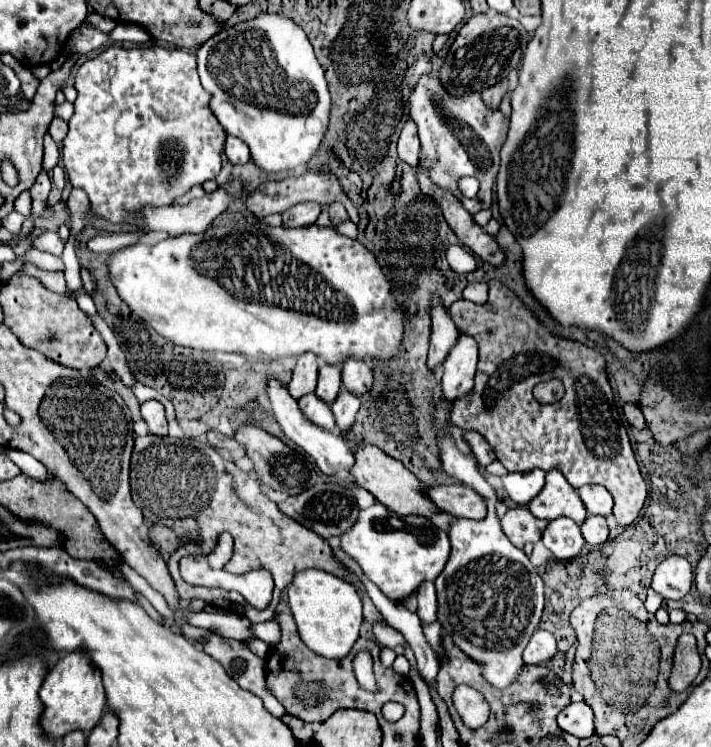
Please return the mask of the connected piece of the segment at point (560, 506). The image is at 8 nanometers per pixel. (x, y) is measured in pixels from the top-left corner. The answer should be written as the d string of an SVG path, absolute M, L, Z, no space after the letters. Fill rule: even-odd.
M555 469L547 473L547 483L541 489L541 493L529 503L529 511L537 519L545 519L545 521L553 521L565 515L565 517L571 517L577 525L581 525L587 517L587 511L577 491Z

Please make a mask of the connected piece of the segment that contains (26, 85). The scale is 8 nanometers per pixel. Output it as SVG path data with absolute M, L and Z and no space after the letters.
M1 53L1 61L3 61L5 65L9 65L9 67L17 73L17 77L21 79L21 89L23 89L23 95L25 95L25 99L31 103L33 95L35 95L35 91L37 91L39 81L33 77L33 73L29 71L29 67L25 67L23 63L19 63L19 61L17 61L15 57L11 57L9 53Z

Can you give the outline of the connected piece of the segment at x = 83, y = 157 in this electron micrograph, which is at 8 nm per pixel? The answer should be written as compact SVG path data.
M113 45L79 67L75 89L79 95L75 113L69 119L69 133L63 139L61 159L69 183L87 193L93 215L111 223L137 227L143 223L141 211L145 207L173 205L175 199L185 195L193 185L201 185L219 175L227 133L209 107L209 95L197 75L195 55L183 49L125 49Z

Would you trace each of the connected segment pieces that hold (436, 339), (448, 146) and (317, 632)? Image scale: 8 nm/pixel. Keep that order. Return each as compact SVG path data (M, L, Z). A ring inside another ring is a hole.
M439 295L431 297L431 339L429 339L429 365L435 369L435 365L443 363L447 357L447 351L455 345L457 339L457 327L445 309Z
M423 75L409 97L409 119L415 121L421 139L421 159L417 169L427 173L437 187L449 189L471 215L489 209L499 171L499 149L507 137L509 117L499 109L491 109L475 91L463 97L453 97L443 87L441 79L433 75ZM463 175L477 177L481 183L479 195L473 201L465 199L457 187L457 179Z
M307 569L295 575L289 585L289 607L297 623L301 641L317 655L325 659L341 659L353 647L359 637L359 627L363 621L361 615L361 597L355 587L339 577L333 577L321 569Z

